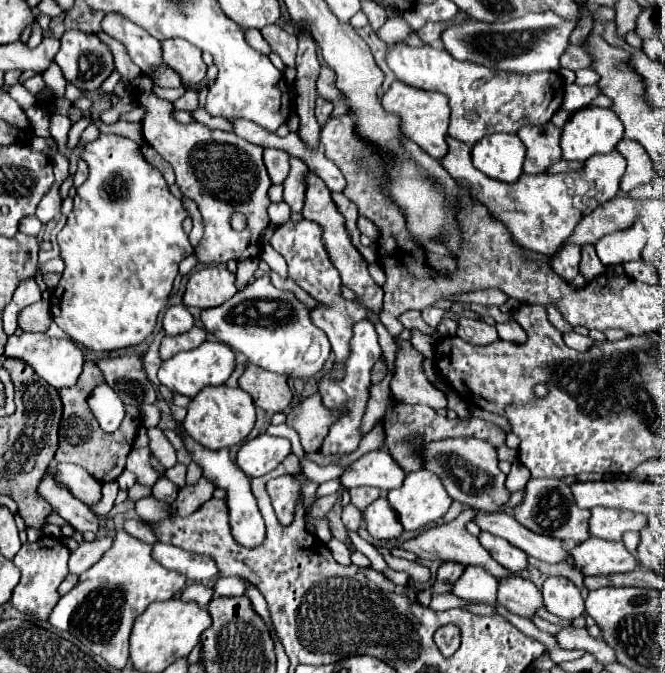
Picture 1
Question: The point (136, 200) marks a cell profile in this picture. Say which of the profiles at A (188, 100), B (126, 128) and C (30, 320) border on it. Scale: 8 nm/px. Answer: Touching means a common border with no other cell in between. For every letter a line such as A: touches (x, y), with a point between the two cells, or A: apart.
A: apart
B: touches (123, 136)
C: touches (50, 311)

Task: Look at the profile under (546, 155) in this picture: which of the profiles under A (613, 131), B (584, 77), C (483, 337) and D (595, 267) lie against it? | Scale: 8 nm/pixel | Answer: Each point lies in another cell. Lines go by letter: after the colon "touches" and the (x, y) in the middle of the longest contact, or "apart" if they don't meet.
A: touches (559, 144)
B: apart
C: apart
D: apart

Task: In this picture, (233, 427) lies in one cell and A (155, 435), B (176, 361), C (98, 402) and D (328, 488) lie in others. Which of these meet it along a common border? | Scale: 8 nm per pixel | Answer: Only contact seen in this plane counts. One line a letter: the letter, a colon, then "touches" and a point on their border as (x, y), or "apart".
A: apart
B: touches (204, 387)
C: apart
D: apart

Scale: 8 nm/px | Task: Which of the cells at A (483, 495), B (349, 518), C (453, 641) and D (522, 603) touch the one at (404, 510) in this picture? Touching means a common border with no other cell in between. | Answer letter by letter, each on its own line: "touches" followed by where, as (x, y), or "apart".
A: touches (441, 482)
B: apart
C: apart
D: apart

